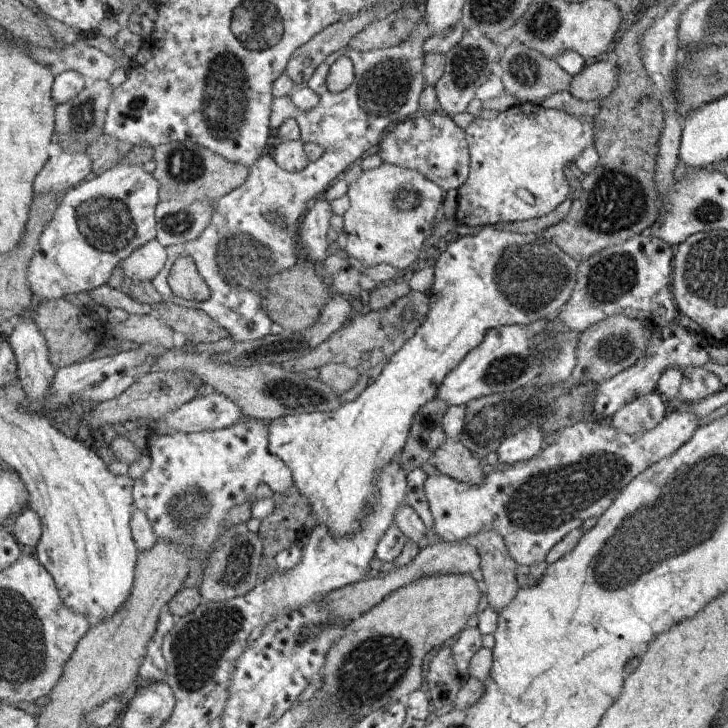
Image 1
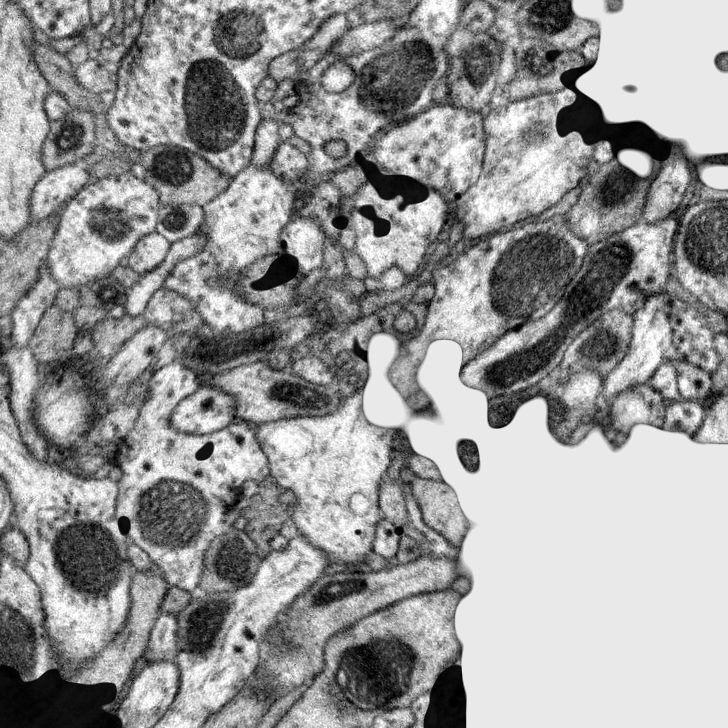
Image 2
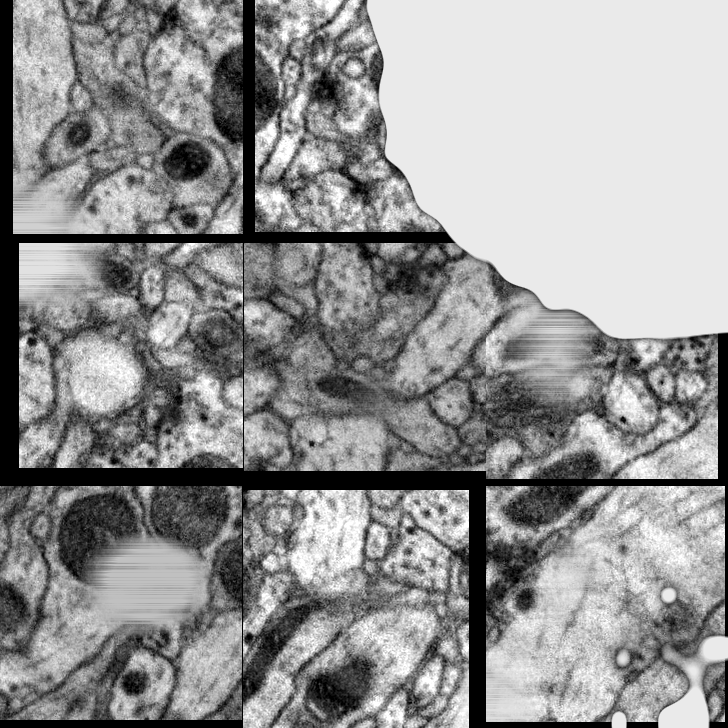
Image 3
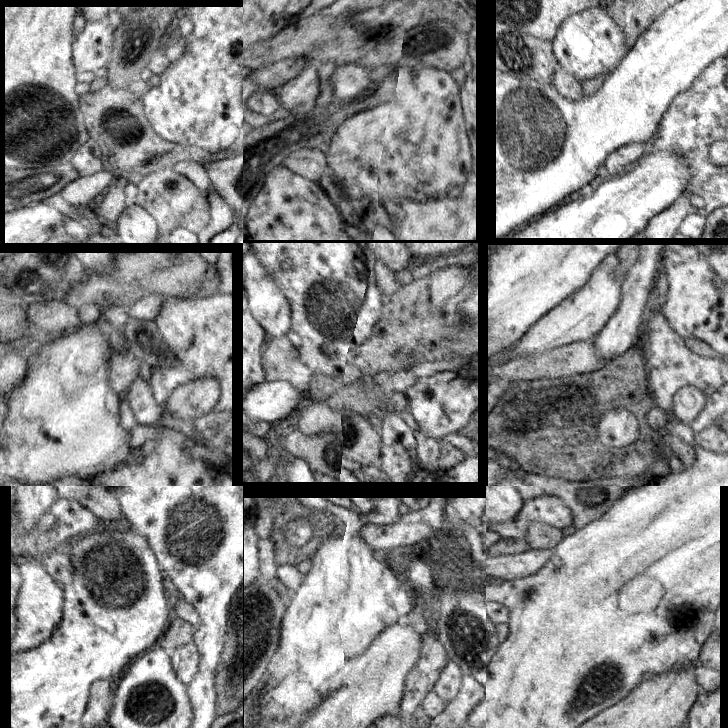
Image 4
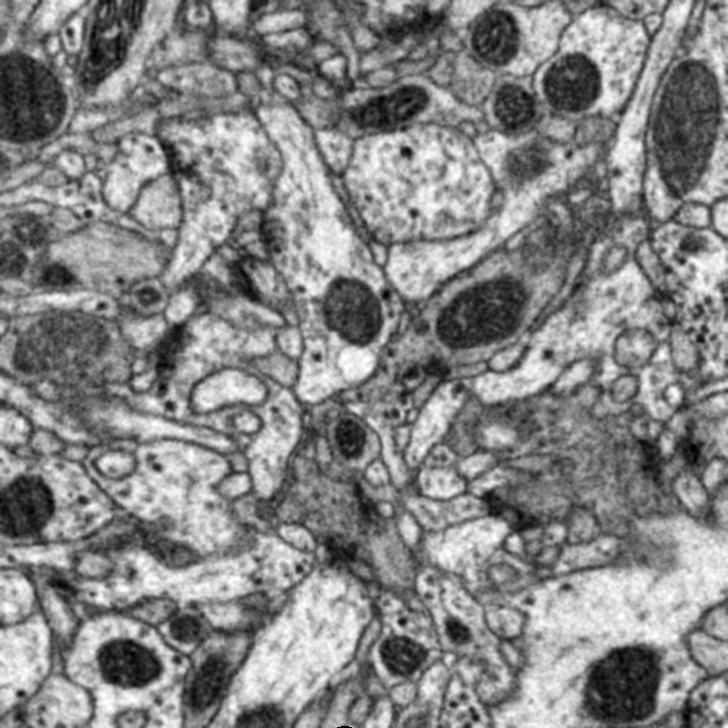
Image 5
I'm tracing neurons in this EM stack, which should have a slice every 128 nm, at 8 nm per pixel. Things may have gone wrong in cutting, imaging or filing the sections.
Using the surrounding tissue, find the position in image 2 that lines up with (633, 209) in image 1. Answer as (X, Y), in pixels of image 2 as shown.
(637, 188)

